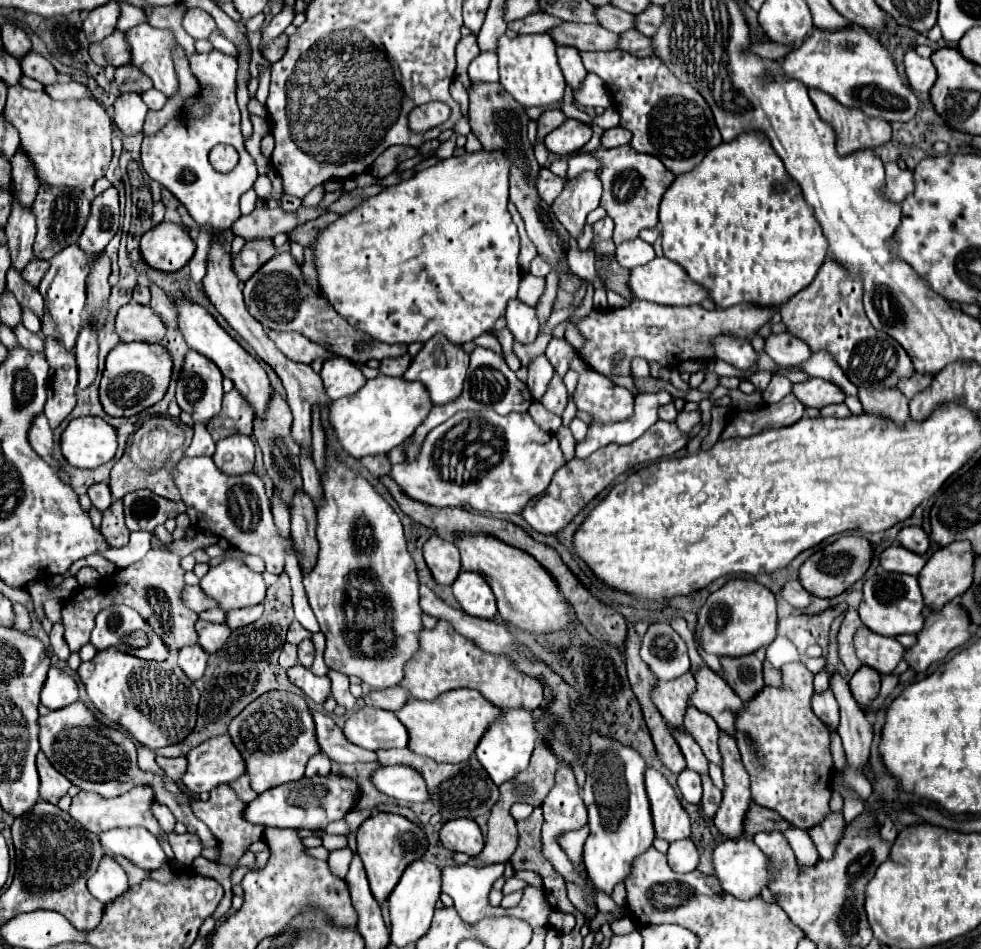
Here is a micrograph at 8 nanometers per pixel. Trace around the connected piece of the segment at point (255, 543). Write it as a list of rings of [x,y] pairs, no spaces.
[[[198,456],[184,458],[176,466],[174,482],[182,494],[182,502],[188,508],[186,512],[194,530],[208,530],[226,538],[230,546],[246,554],[260,556],[266,562],[266,570],[272,574],[284,572],[284,558],[290,550],[298,556],[292,538],[280,536],[270,512],[270,500],[266,496],[264,482],[254,472],[228,476],[216,468],[210,456]]]

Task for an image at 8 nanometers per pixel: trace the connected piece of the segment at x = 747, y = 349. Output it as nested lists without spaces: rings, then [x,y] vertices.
[[[718,336],[718,340],[714,342],[714,356],[742,372],[746,372],[758,358],[748,340],[734,336]]]

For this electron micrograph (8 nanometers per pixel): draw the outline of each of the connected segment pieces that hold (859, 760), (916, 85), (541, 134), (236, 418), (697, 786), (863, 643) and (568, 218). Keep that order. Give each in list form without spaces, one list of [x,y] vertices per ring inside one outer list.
[[[834,672],[832,678],[830,678],[830,686],[828,686],[836,700],[838,700],[838,706],[840,706],[840,726],[838,726],[838,734],[844,742],[844,750],[846,750],[846,758],[848,758],[848,766],[844,768],[844,782],[848,788],[856,790],[862,798],[868,798],[872,794],[872,784],[862,776],[862,768],[864,764],[868,762],[868,754],[870,754],[870,744],[872,744],[872,724],[868,722],[866,714],[860,710],[860,706],[856,704],[850,688],[848,688],[848,680],[840,674],[840,672]]]
[[[908,50],[904,54],[904,72],[908,84],[918,92],[928,92],[936,82],[936,68],[932,66],[932,62],[918,56],[914,50]]]
[[[548,110],[538,118],[538,140],[544,140],[546,134],[556,130],[560,124],[564,124],[566,114],[562,110]]]
[[[230,390],[228,394],[224,394],[222,410],[208,422],[208,432],[216,442],[232,434],[250,436],[252,420],[254,420],[252,406],[240,396],[240,392]]]
[[[684,770],[678,776],[678,788],[684,796],[686,802],[690,804],[700,804],[702,798],[702,782],[700,782],[700,774],[692,772],[692,770]]]
[[[860,626],[856,630],[854,650],[864,666],[874,668],[882,676],[890,674],[898,666],[904,654],[904,646],[896,638],[876,636],[874,632],[868,632],[866,626]]]
[[[582,172],[576,178],[566,180],[564,192],[552,202],[552,210],[560,224],[578,238],[586,224],[588,212],[598,208],[602,196],[602,184],[596,172]]]

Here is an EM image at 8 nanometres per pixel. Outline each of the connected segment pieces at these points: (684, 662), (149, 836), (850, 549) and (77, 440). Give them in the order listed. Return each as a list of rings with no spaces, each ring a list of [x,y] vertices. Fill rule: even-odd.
[[[654,622],[648,626],[640,656],[660,680],[674,680],[690,670],[686,642],[668,622]]]
[[[114,828],[100,834],[100,844],[108,854],[122,854],[136,866],[152,872],[162,868],[168,858],[162,852],[156,836],[146,828]]]
[[[842,536],[824,550],[812,554],[800,568],[800,584],[818,598],[834,598],[846,592],[856,580],[864,576],[872,560],[872,546],[866,538],[860,536]]]
[[[96,416],[74,418],[60,438],[60,450],[76,468],[96,468],[116,454],[116,430]]]

